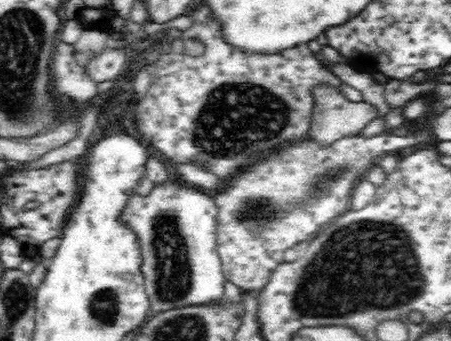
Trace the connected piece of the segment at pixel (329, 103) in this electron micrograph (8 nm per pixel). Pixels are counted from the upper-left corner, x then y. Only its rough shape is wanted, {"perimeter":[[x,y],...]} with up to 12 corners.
{"perimeter":[[335,87],[315,91],[308,138],[329,148],[359,136],[376,106]]}

